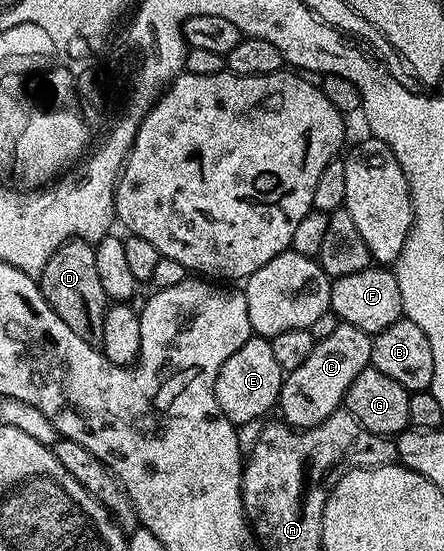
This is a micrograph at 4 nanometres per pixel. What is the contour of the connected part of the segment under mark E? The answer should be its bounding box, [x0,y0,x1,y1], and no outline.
[214,336,286,427]

